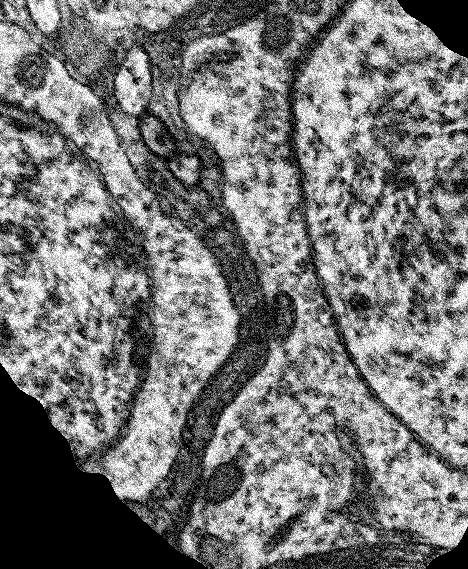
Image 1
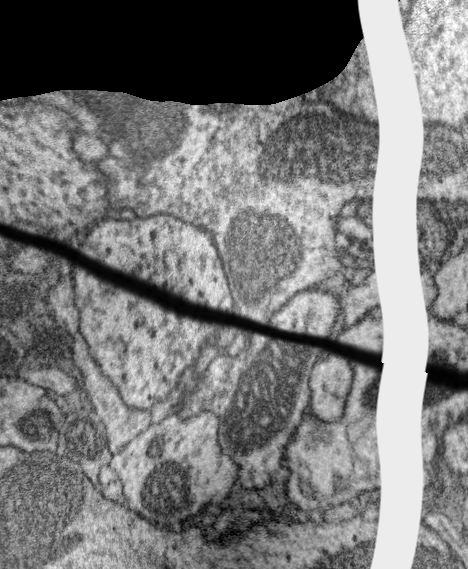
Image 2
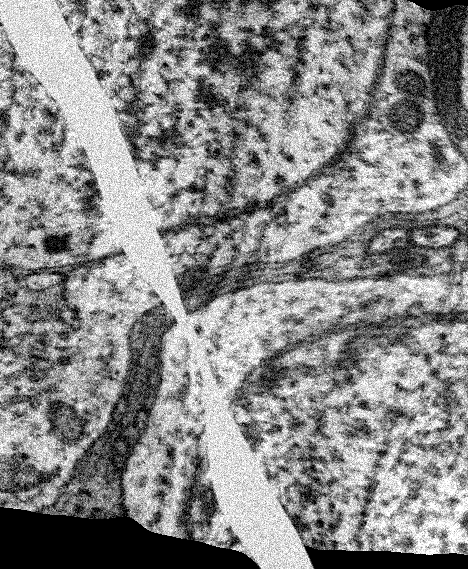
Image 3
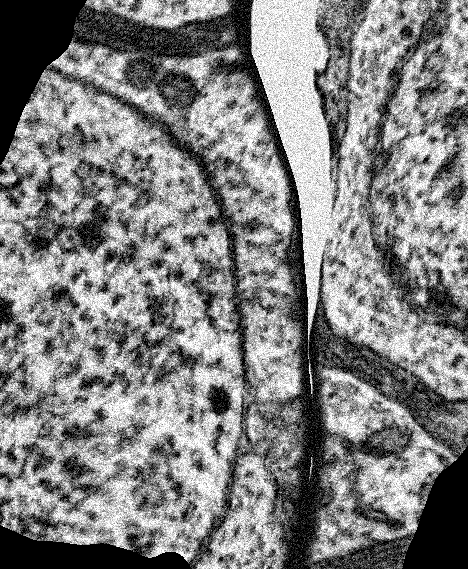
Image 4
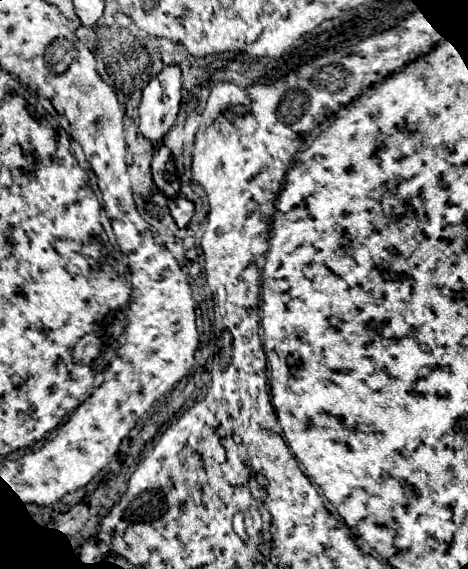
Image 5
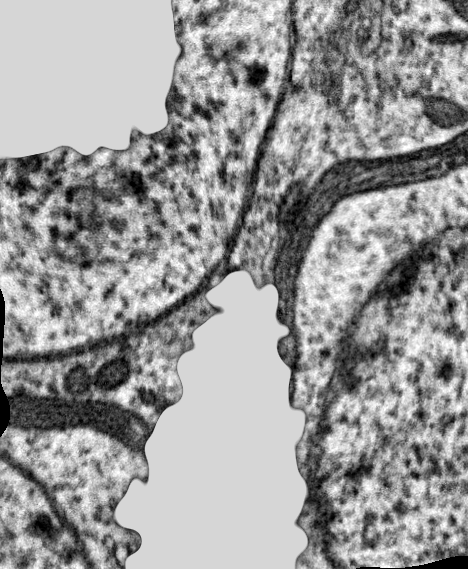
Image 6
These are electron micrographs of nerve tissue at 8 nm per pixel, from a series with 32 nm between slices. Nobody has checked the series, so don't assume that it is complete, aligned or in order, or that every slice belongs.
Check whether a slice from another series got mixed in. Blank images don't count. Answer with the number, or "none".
2

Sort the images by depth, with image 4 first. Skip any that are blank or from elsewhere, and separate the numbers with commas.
4, 3, 6, 5, 1

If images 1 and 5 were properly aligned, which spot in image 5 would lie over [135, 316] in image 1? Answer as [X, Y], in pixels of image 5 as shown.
[109, 323]

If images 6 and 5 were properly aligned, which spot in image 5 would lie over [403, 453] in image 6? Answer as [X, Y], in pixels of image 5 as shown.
[3, 204]

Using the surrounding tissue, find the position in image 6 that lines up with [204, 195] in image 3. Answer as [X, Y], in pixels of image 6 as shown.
[228, 188]

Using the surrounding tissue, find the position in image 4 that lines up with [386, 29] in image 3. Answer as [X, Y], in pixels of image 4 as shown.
[79, 81]

